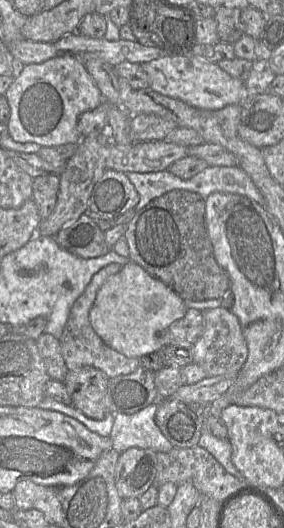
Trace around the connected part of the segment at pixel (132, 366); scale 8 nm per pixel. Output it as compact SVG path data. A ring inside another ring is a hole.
M109 264L99 270L91 279L84 292L74 302L67 323L64 327L60 341L62 356L69 370L77 370L84 367L94 367L103 371L108 378L126 375L134 372L140 366L138 358L127 357L110 348L97 335L90 324L89 314L94 304L97 293L105 281L112 275L118 273L123 266L120 264Z

